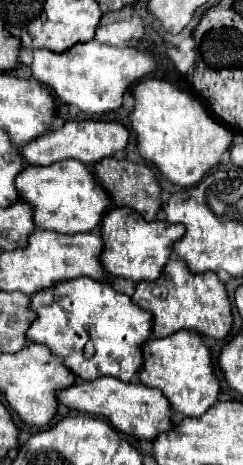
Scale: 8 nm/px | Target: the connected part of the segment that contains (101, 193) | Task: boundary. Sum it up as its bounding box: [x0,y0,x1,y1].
[17,160,113,234]

